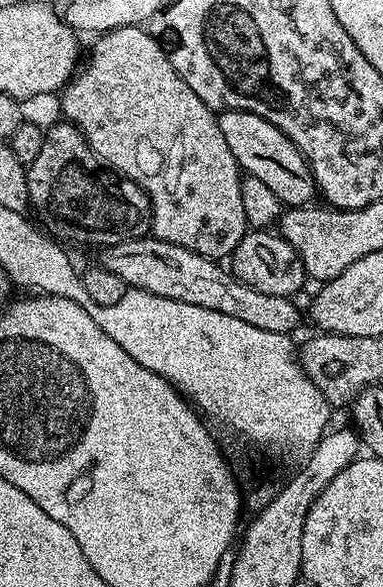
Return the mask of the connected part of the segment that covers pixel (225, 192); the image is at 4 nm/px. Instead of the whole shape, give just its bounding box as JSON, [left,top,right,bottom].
[60,26,248,259]

